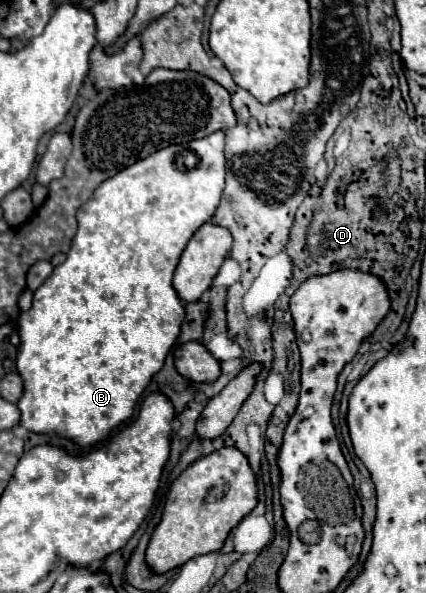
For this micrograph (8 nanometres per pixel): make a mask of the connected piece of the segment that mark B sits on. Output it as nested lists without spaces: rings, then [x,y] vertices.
[[[216,131],[208,137],[202,139],[194,139],[188,143],[188,149],[196,151],[200,157],[200,163],[196,169],[178,169],[175,165],[176,156],[183,150],[181,145],[169,145],[160,151],[136,161],[134,165],[122,169],[118,175],[110,177],[108,181],[104,181],[96,191],[94,197],[90,201],[86,201],[78,213],[78,231],[74,235],[72,247],[66,255],[66,261],[58,267],[54,267],[52,275],[44,281],[44,285],[40,285],[34,291],[34,301],[32,307],[24,313],[20,313],[18,317],[18,335],[20,335],[20,345],[18,345],[18,355],[16,355],[16,369],[18,375],[24,381],[24,393],[20,397],[20,401],[16,403],[20,409],[20,427],[24,427],[26,431],[34,431],[34,433],[44,433],[44,435],[60,435],[64,439],[70,439],[72,443],[76,443],[78,447],[90,447],[96,445],[100,441],[104,441],[116,427],[120,427],[124,421],[128,421],[134,413],[134,407],[138,403],[138,397],[142,395],[142,391],[148,387],[150,379],[154,373],[158,373],[164,365],[164,359],[168,355],[168,351],[174,347],[178,335],[180,335],[180,327],[184,321],[184,305],[178,299],[174,287],[172,287],[172,273],[178,265],[178,259],[186,247],[186,243],[190,241],[190,237],[198,231],[200,225],[208,223],[218,207],[222,189],[224,189],[224,175],[226,175],[226,157],[224,157],[224,131]]]

